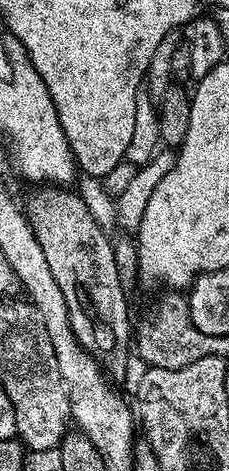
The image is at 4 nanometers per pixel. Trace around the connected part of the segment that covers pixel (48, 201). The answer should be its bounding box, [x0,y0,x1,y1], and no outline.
[24,187,132,378]

